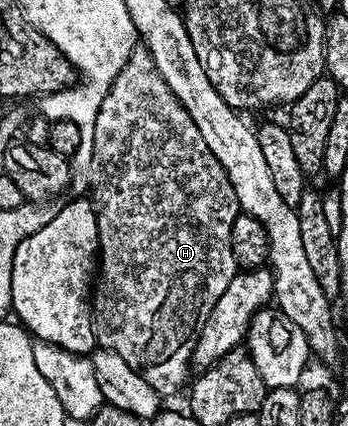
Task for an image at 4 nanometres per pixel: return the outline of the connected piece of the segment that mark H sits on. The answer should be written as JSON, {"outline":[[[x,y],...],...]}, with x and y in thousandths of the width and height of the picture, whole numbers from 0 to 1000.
{"outline":[[[399,106],[365,136],[365,150],[336,171],[336,181],[319,195],[316,209],[293,225],[296,235],[279,242],[279,284],[259,300],[256,333],[267,350],[264,420],[256,446],[256,465],[273,486],[279,509],[279,538],[284,540],[284,585],[279,592],[279,662],[267,674],[267,756],[273,761],[273,803],[299,824],[336,829],[371,866],[414,890],[417,897],[451,920],[460,932],[503,927],[540,897],[537,871],[549,862],[549,831],[560,817],[560,803],[572,789],[572,775],[583,770],[589,744],[624,716],[624,697],[647,688],[658,660],[681,643],[670,585],[664,582],[664,549],[670,547],[670,519],[693,502],[687,474],[670,453],[670,434],[635,397],[635,378],[601,359],[601,340],[589,340],[589,322],[578,322],[578,303],[555,293],[555,275],[526,254],[500,218],[474,200],[463,171],[451,171],[440,134],[422,122],[420,110]]]}

